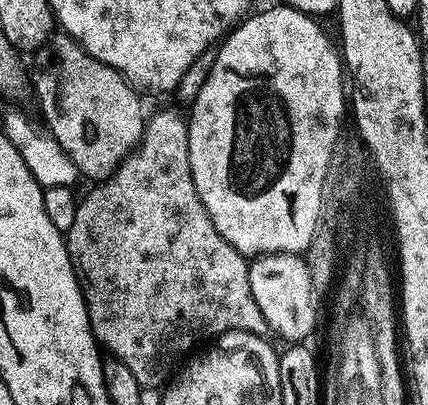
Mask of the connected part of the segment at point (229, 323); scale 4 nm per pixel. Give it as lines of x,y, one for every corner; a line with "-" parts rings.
160,111
157,115
149,114
144,125
144,136
141,137
135,151
120,164
119,170
112,175
111,179
93,187
96,188
85,199
83,196
77,202
74,225
70,225
70,229
66,232
68,256
72,262
76,280
80,283
80,292
84,294
84,303
88,307
88,320
97,344
111,358
124,362
126,368
134,373
134,377
140,382
142,388
149,389
149,387
156,386
159,388
161,385
167,384
170,379
168,374
172,370
174,370
173,372
177,370
178,364
189,354
187,351
195,343
203,344
205,341
215,340
230,331
251,331
253,335
262,336
269,334
270,328
266,317
262,317
262,309
258,309
258,305
254,301
254,293
250,289
249,260
222,238
214,221
209,217
208,210
204,208
198,197
198,189
194,185
190,157
188,156
188,125
182,115
180,117
172,111

